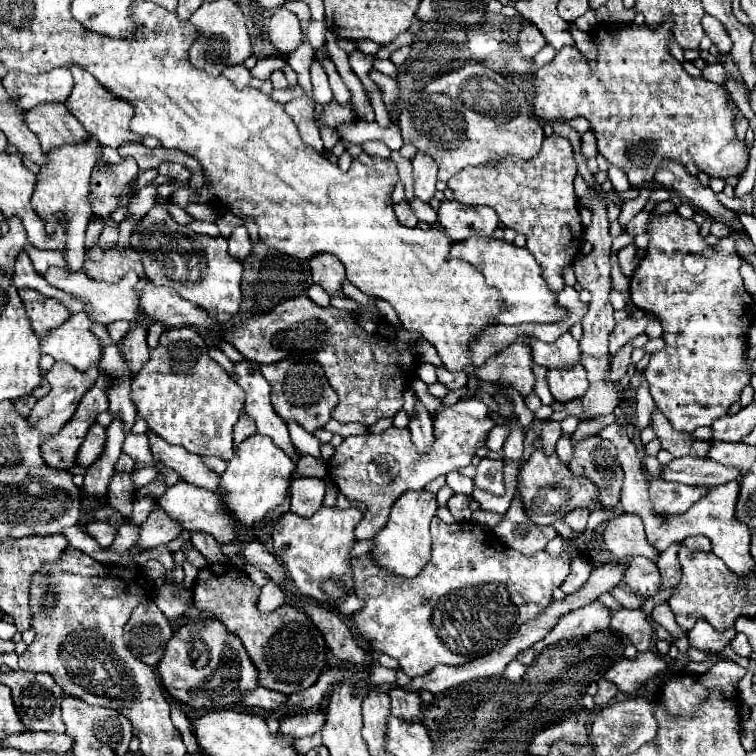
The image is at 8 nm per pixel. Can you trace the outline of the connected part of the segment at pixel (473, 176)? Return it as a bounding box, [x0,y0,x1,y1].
[447,134,583,294]

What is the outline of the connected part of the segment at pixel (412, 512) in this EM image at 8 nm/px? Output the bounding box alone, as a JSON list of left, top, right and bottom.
[369,490,439,578]

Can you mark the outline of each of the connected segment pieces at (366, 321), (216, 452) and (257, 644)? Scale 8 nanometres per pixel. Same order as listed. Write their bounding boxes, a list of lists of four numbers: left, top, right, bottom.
[[225,296,423,426],[131,328,245,458],[193,570,325,694]]

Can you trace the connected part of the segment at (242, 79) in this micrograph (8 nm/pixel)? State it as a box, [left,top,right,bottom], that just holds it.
[223,64,251,90]

